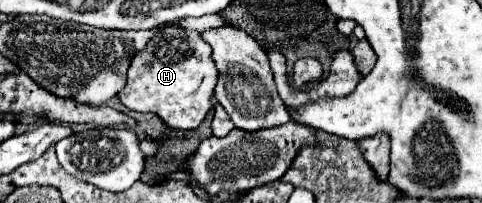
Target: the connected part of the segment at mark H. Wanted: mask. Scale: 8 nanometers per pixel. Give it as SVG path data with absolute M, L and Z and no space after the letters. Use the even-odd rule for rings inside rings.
M168 26L164 34L152 36L152 40L136 52L128 68L128 82L118 92L118 100L134 112L152 112L168 128L196 130L204 116L212 110L214 86L218 82L218 70L212 60L212 48L202 40L200 32L184 32L176 26Z

